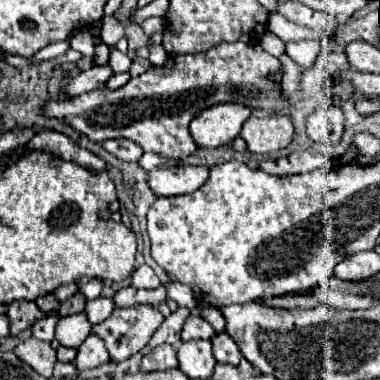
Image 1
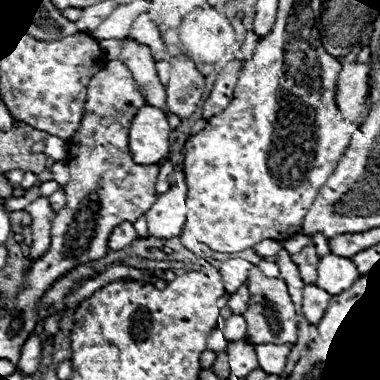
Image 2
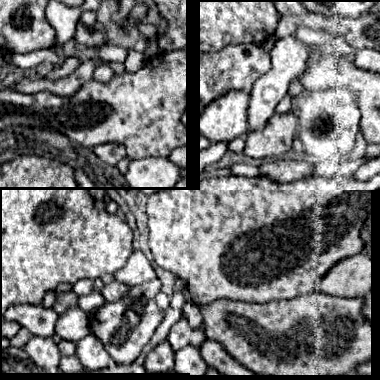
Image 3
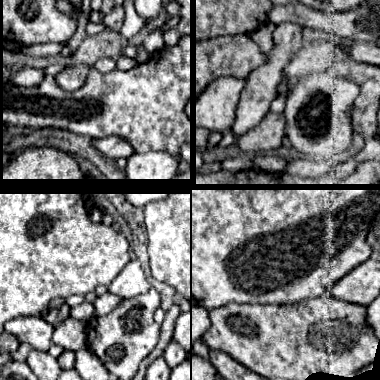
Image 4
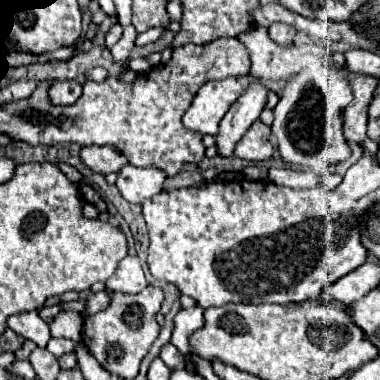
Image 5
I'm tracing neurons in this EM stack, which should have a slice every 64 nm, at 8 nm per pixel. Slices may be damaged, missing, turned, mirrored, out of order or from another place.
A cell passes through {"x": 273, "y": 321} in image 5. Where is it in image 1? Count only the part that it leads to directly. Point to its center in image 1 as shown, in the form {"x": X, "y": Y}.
{"x": 343, "y": 347}

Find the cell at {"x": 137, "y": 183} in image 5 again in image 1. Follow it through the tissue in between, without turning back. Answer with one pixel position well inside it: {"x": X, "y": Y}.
{"x": 164, "y": 181}

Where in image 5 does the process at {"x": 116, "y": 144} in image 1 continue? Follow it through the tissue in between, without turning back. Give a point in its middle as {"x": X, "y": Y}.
{"x": 103, "y": 160}

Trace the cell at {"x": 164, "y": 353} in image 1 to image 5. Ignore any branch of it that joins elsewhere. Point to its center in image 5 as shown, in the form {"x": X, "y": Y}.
{"x": 158, "y": 376}

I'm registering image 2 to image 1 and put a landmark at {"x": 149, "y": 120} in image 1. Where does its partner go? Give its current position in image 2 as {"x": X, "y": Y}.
{"x": 111, "y": 193}

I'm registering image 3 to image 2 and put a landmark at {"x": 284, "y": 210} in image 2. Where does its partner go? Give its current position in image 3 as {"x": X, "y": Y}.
{"x": 210, "y": 280}

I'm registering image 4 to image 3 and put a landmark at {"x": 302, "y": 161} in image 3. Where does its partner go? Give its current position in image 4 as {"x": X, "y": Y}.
{"x": 298, "y": 153}

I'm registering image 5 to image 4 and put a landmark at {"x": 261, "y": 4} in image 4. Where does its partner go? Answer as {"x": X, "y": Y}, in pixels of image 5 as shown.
{"x": 255, "y": 10}

